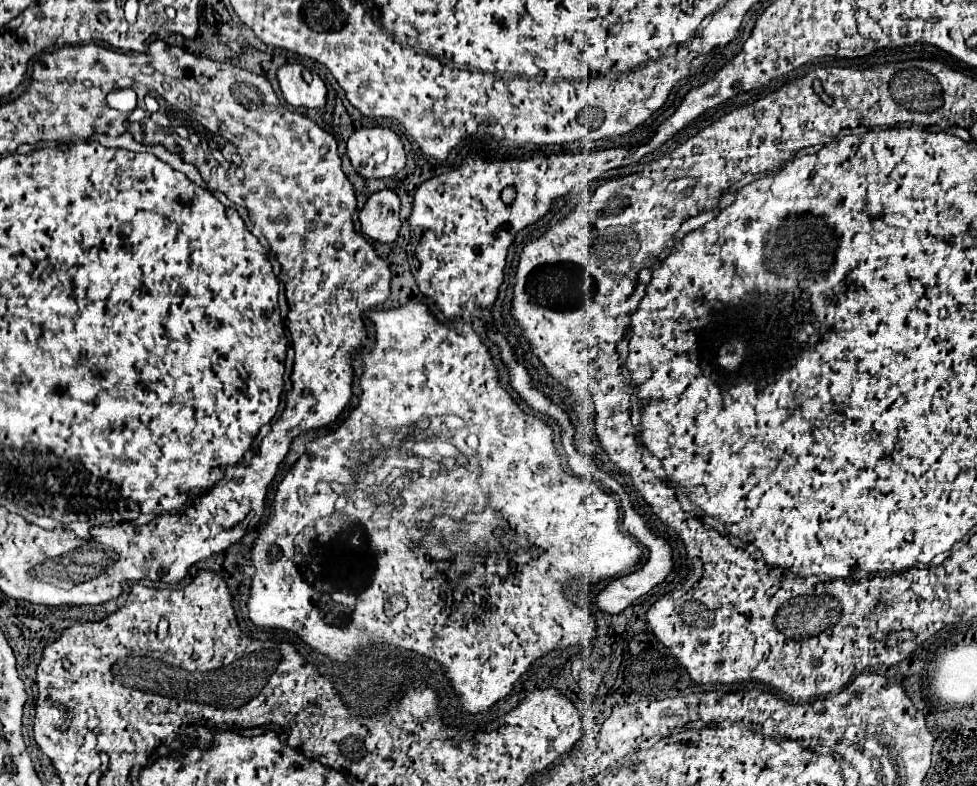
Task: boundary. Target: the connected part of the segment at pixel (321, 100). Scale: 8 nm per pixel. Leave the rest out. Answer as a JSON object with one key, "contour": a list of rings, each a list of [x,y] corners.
{"contour":[[[287,64],[279,68],[279,84],[283,98],[293,108],[323,108],[327,104],[327,88],[317,74],[307,74],[301,64]]]}

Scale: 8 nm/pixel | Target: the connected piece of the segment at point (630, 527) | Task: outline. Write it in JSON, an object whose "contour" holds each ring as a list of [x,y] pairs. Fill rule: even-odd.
{"contour":[[[627,508],[627,510],[623,512],[623,526],[625,526],[627,532],[631,532],[631,536],[635,536],[641,544],[645,544],[645,546],[649,548],[651,556],[649,556],[649,560],[641,566],[641,570],[637,570],[637,572],[633,572],[633,574],[627,574],[627,576],[621,576],[621,578],[609,582],[609,584],[605,586],[605,590],[601,590],[601,592],[595,596],[597,608],[603,610],[603,612],[607,612],[607,614],[619,614],[619,612],[623,612],[623,610],[625,610],[627,606],[631,606],[637,598],[649,594],[657,584],[661,584],[661,582],[671,574],[671,570],[673,570],[673,554],[671,554],[669,542],[667,542],[665,538],[653,534],[653,532],[647,528],[645,520],[635,512],[635,508]]]}

